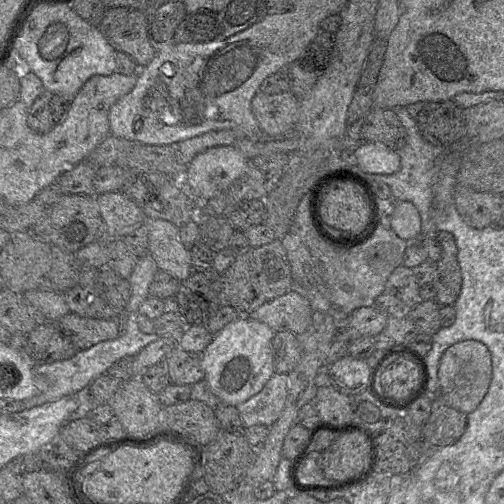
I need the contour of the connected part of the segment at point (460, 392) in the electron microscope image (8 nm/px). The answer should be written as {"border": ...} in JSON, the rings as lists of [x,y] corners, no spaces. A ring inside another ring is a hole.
{"border":[[[465,340],[453,344],[445,350],[438,369],[438,396],[442,397],[444,406],[452,407],[466,414],[474,411],[486,395],[492,380],[492,359],[488,348],[476,340]]]}

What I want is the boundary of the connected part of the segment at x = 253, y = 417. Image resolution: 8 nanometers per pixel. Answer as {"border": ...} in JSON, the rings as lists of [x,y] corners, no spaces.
{"border":[[[275,372],[260,392],[236,406],[244,427],[271,427],[284,410],[288,392],[289,375]]]}

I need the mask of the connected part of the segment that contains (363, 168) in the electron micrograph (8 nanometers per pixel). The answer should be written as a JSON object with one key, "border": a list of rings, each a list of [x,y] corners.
{"border":[[[362,142],[354,153],[357,167],[364,174],[390,175],[400,169],[398,153],[381,143]]]}

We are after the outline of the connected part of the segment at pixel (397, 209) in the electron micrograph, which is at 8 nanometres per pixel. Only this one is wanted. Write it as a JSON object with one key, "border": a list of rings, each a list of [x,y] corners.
{"border":[[[394,201],[390,228],[401,239],[417,241],[420,238],[421,218],[409,201]]]}

